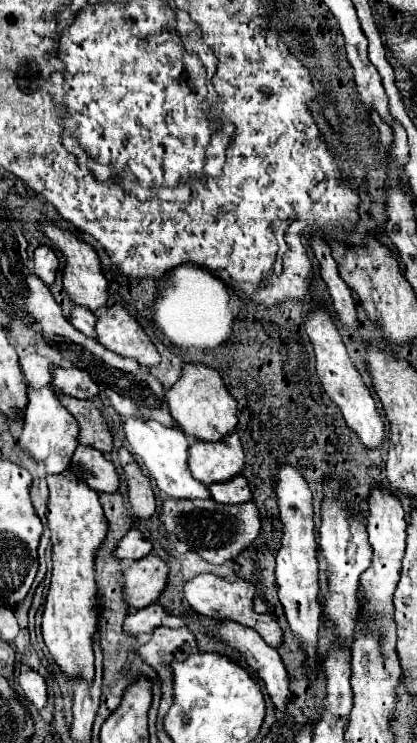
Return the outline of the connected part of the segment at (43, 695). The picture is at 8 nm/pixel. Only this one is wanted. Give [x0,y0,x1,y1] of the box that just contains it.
[17,669,47,707]

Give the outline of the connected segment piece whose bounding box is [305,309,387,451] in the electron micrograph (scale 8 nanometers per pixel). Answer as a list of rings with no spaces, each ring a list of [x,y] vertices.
[[[317,309],[317,311],[309,311],[305,315],[305,331],[315,347],[315,357],[317,357],[317,373],[319,373],[319,381],[325,389],[325,393],[339,405],[347,425],[359,435],[359,439],[363,441],[363,445],[367,449],[381,449],[385,437],[387,437],[387,427],[385,421],[381,419],[375,399],[371,397],[369,387],[363,383],[363,377],[359,375],[359,371],[353,367],[347,349],[341,341],[341,335],[335,327],[335,323],[329,319],[329,313],[325,309]]]

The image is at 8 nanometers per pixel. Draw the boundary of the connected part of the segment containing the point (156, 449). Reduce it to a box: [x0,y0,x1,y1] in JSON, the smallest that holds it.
[123,417,209,499]

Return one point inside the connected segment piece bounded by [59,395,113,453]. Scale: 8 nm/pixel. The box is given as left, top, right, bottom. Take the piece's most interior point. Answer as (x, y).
(93, 430)

